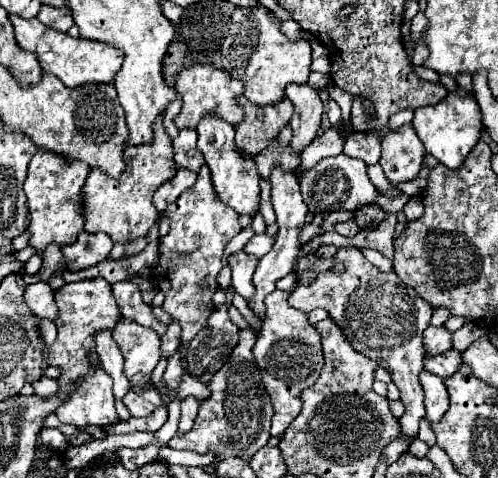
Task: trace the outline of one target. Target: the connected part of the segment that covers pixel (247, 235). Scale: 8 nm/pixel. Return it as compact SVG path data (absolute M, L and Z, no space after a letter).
M251 225L247 228L241 230L239 234L234 236L228 245L226 246L224 253L223 253L223 260L222 264L223 266L226 266L228 264L228 257L235 254L236 252L242 250L245 246L245 244L249 241L251 237L255 235L255 232L253 231Z

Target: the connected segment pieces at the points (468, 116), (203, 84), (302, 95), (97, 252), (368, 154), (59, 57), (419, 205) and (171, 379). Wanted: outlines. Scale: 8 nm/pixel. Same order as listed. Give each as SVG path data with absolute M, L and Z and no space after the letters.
M459 88L453 94L447 94L447 100L435 106L425 106L415 110L413 128L419 136L419 140L425 146L425 152L433 158L437 158L447 168L461 168L471 148L479 142L481 134L481 110L471 94L467 94L463 88Z
M201 64L189 66L177 74L175 90L183 100L181 112L179 112L179 116L175 116L175 126L179 130L195 128L201 122L201 118L205 118L209 114L229 122L231 126L239 126L243 120L243 112L241 112L241 106L237 104L237 98L239 98L239 94L245 92L245 86L243 86L243 82L233 80L223 70L217 70L213 66L201 66Z
M289 84L285 88L285 96L293 102L295 112L291 116L291 128L293 136L289 142L289 148L297 154L309 146L309 142L317 136L317 130L321 128L321 114L323 114L323 102L319 100L319 94L309 84Z
M83 230L81 236L77 238L77 242L61 248L61 252L65 256L65 266L71 272L79 272L79 270L91 268L91 266L99 264L101 260L105 260L109 256L111 248L113 248L113 242L103 232L89 234Z
M351 132L345 140L343 154L351 158L359 158L367 166L373 166L379 162L379 156L381 156L379 136L373 132Z
M11 14L9 20L15 26L17 44L27 52L37 54L41 68L49 74L55 74L67 88L77 88L83 84L109 84L113 82L115 74L123 66L123 56L119 48L113 48L103 42L95 42L95 40L71 38L69 34L63 34L63 32L53 32L51 28L45 28L37 18L23 20Z
M419 196L409 198L409 202L403 208L403 214L407 216L407 220L417 220L423 214L423 202L421 202L421 198Z
M175 352L175 354L169 358L169 362L167 362L167 370L165 370L165 374L163 374L163 380L169 384L169 388L177 390L183 374L185 374L185 372L183 372L183 368L181 368L181 364L179 364L179 352Z

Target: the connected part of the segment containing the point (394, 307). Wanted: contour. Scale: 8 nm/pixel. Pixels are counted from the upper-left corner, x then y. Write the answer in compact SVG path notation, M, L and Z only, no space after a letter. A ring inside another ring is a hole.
M355 246L339 248L333 256L333 268L317 274L311 284L297 282L289 292L289 304L303 312L315 308L327 310L349 344L391 374L399 388L399 398L405 404L405 414L399 418L401 436L409 438L409 442L415 440L419 434L419 422L425 416L419 374L423 372L425 358L423 330L429 326L433 314L429 304L425 304L425 300L421 300L421 296L417 296L417 292L413 292L413 288L409 288L395 272L381 272L377 266L369 264L363 252ZM335 264L343 264L343 272L335 272Z

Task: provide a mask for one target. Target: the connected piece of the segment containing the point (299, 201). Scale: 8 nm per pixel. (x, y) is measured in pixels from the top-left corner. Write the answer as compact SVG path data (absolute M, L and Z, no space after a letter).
M275 168L271 172L271 204L273 204L273 210L275 210L275 216L277 216L277 226L279 226L279 232L275 236L275 244L273 248L259 260L259 266L257 266L257 272L253 274L253 284L255 284L255 296L253 296L253 304L249 304L249 308L253 312L259 314L259 318L265 316L265 302L263 298L267 294L271 294L275 290L275 282L283 276L287 276L291 270L293 270L293 264L299 256L299 250L301 250L301 244L299 244L299 234L305 226L305 216L307 216L307 206L303 204L303 198L301 198L301 190L299 190L299 182L293 180L293 174L291 172L283 172L281 168Z

